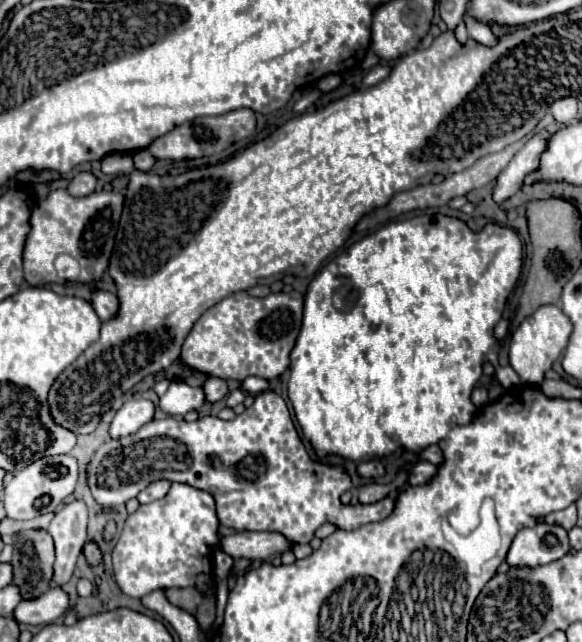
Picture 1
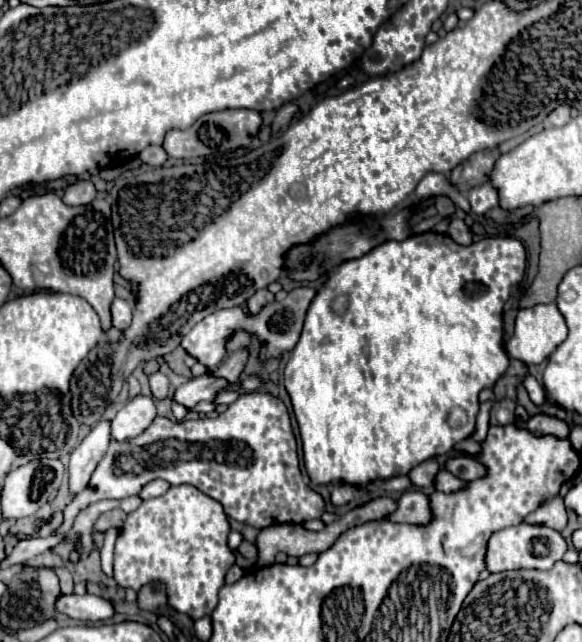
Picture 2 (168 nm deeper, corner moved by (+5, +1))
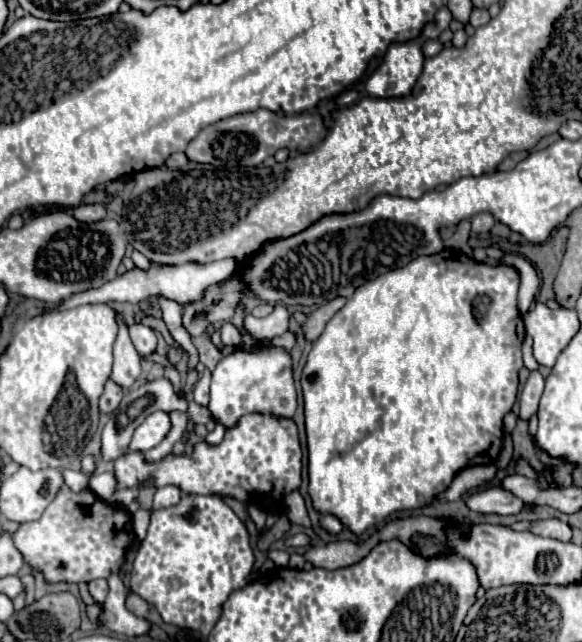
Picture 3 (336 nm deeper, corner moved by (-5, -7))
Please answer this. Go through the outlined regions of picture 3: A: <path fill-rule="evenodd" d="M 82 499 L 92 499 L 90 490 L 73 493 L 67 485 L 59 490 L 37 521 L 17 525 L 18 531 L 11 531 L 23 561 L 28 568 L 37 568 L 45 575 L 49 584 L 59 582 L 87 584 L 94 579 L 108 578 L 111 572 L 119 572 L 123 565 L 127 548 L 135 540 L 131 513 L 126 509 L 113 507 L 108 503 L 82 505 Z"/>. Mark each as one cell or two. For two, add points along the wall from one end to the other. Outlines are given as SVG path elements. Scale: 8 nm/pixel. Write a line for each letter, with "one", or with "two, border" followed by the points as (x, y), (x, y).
A: one

